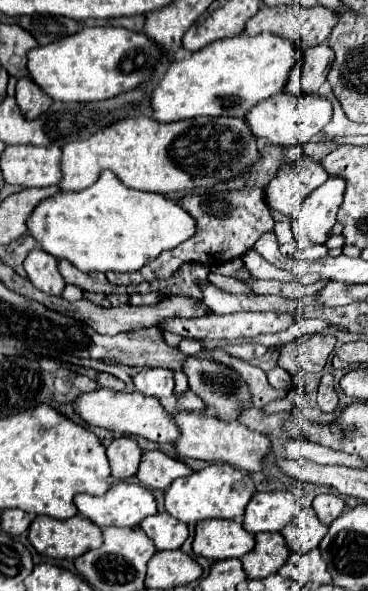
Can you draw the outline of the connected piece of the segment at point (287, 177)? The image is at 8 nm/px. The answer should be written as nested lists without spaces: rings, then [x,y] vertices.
[[[303,157],[299,165],[287,165],[271,179],[265,187],[265,201],[271,209],[285,217],[293,217],[301,209],[305,197],[321,187],[327,177],[329,175],[319,163]]]

